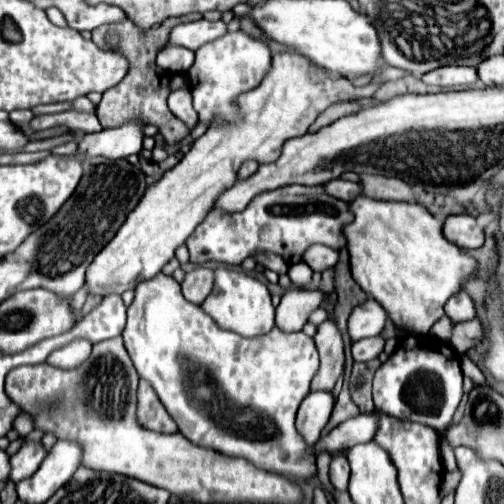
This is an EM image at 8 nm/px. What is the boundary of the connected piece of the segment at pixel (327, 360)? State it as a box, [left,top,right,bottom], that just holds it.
[312,320,344,392]

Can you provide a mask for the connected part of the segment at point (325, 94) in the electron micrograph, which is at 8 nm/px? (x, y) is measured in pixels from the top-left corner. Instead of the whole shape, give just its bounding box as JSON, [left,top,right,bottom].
[88,54,380,298]

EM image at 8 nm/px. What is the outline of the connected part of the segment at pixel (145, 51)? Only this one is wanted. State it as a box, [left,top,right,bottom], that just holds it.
[92,14,202,144]

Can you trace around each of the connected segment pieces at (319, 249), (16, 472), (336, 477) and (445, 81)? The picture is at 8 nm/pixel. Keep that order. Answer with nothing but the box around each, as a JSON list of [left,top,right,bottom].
[[302,246,338,272],[8,442,46,482],[330,454,350,492],[422,66,478,88]]

